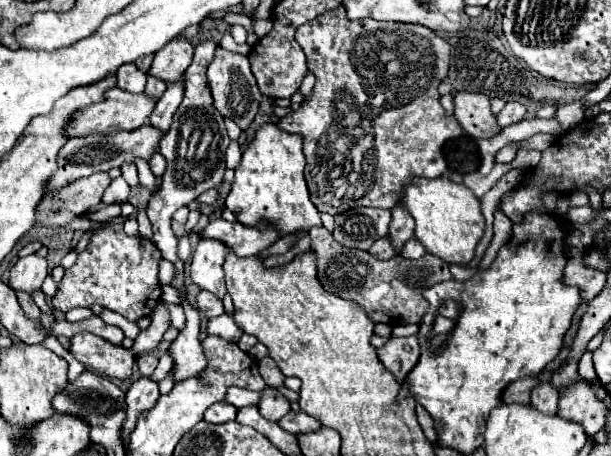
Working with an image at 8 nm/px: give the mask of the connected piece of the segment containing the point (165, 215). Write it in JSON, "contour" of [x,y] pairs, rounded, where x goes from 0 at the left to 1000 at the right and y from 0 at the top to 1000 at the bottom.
{"contour":[[[334,88],[321,101],[318,132],[314,132],[311,149],[304,154],[301,219],[298,219],[295,237],[285,250],[285,268],[278,276],[278,289],[262,311],[262,333],[275,355],[272,377],[265,386],[262,421],[245,434],[245,447],[239,456],[242,478],[249,487],[249,500],[252,500],[249,531],[259,539],[259,548],[265,553],[265,561],[272,570],[288,579],[291,605],[282,618],[288,632],[301,632],[301,579],[288,561],[291,526],[288,526],[288,518],[278,500],[282,469],[295,452],[314,443],[331,421],[337,421],[344,412],[354,412],[363,399],[367,373],[370,373],[367,338],[370,338],[370,325],[376,316],[376,303],[373,303],[363,250],[350,237],[347,206],[344,206],[344,193],[340,193],[340,180],[337,180],[337,149],[340,149],[344,132],[350,127],[350,105],[354,105],[354,96],[347,88]]]}

